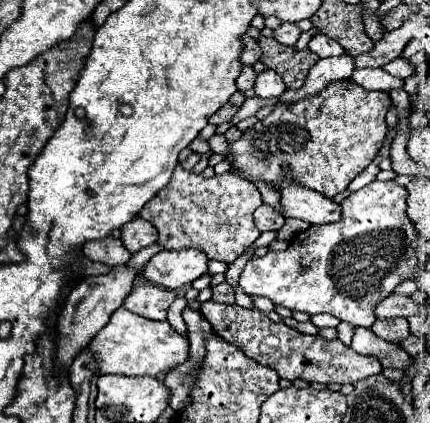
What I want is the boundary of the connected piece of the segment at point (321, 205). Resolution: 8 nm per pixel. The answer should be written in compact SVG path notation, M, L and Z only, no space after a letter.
M285 173L283 183L279 187L281 193L281 215L295 217L307 223L335 223L341 217L341 207L321 193L303 187L293 181L289 173Z

